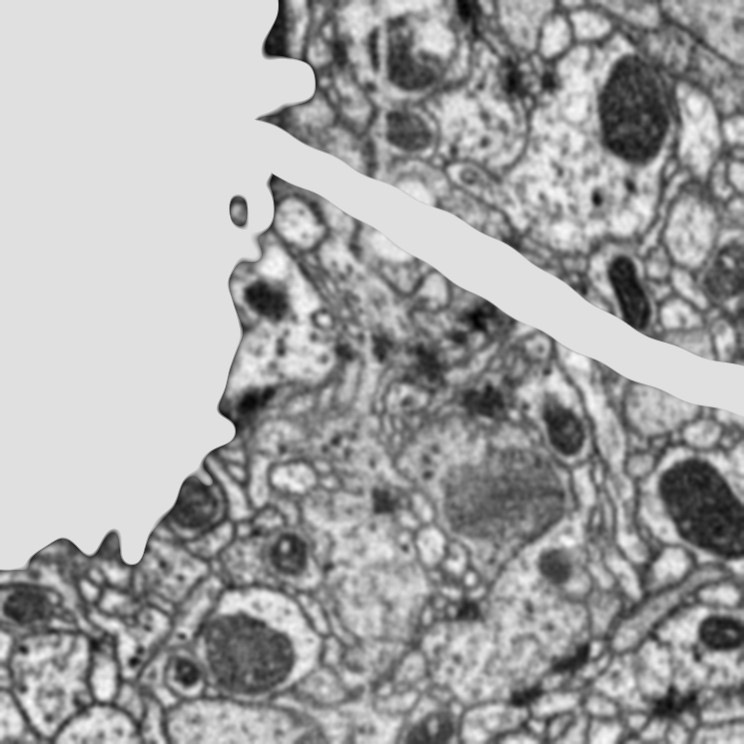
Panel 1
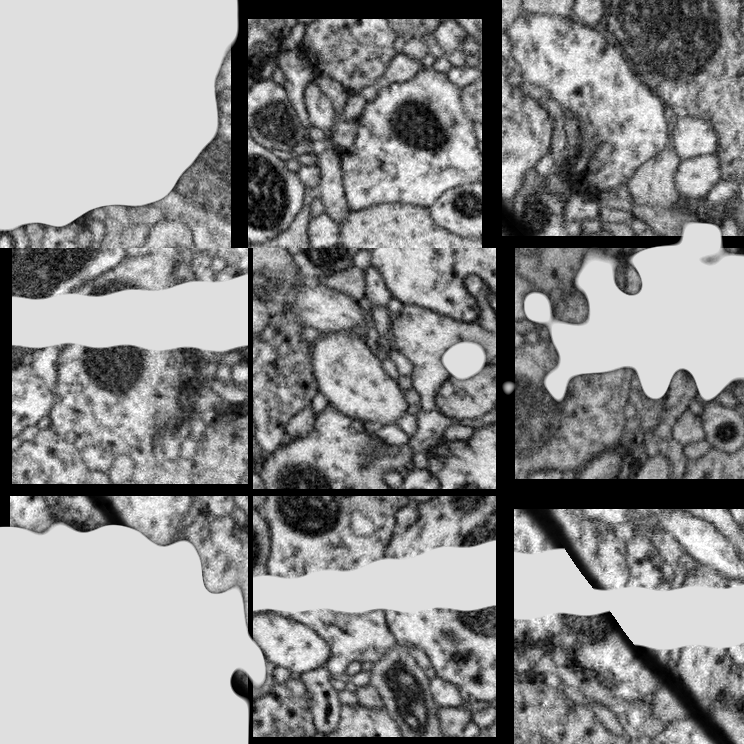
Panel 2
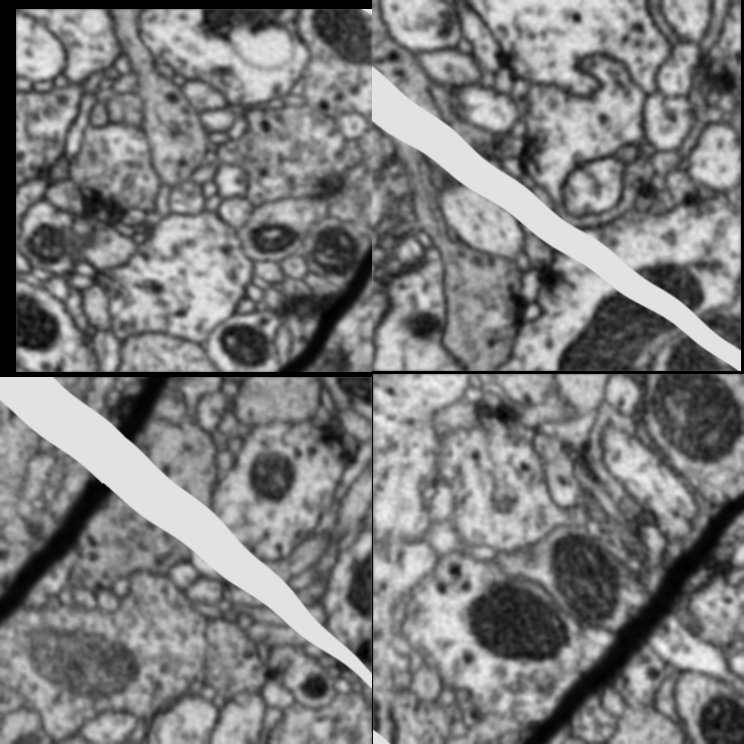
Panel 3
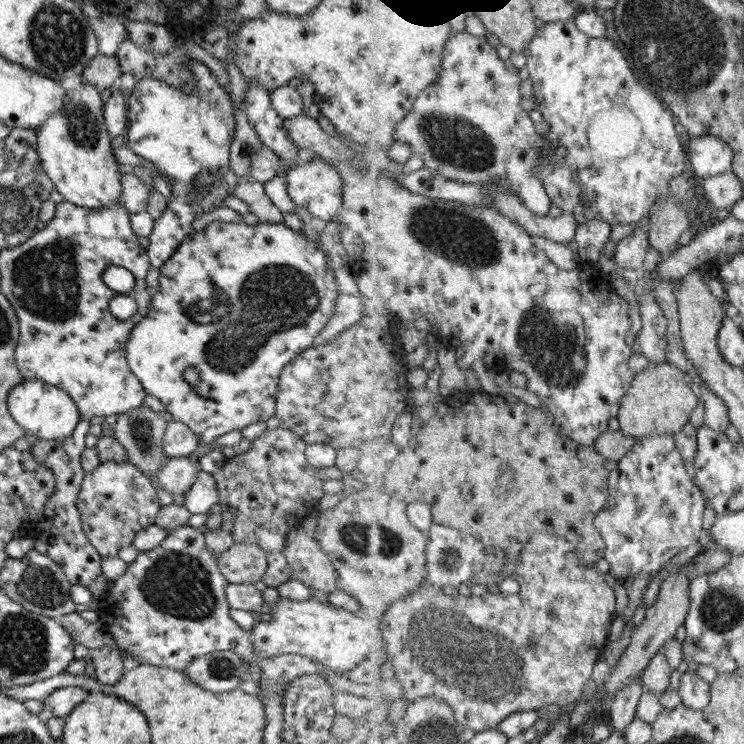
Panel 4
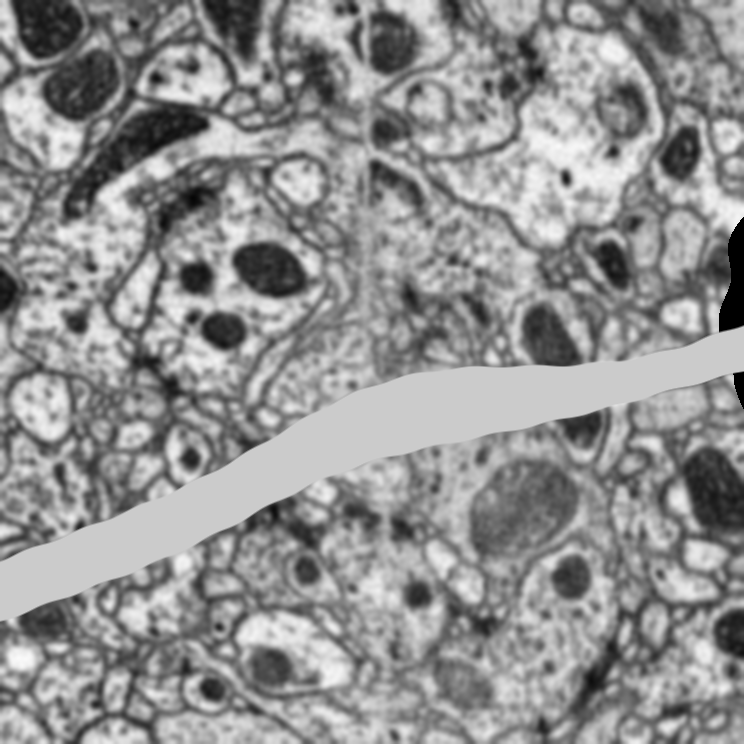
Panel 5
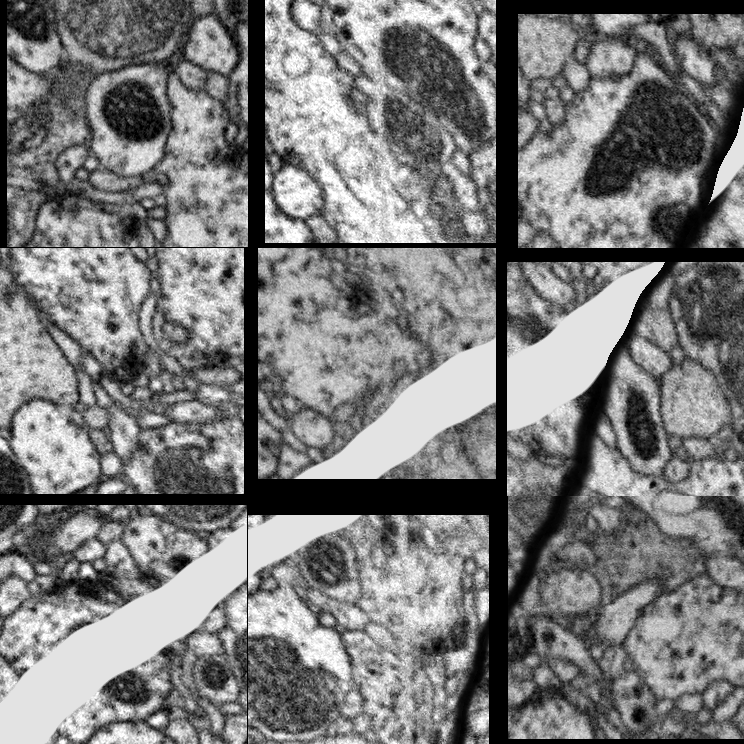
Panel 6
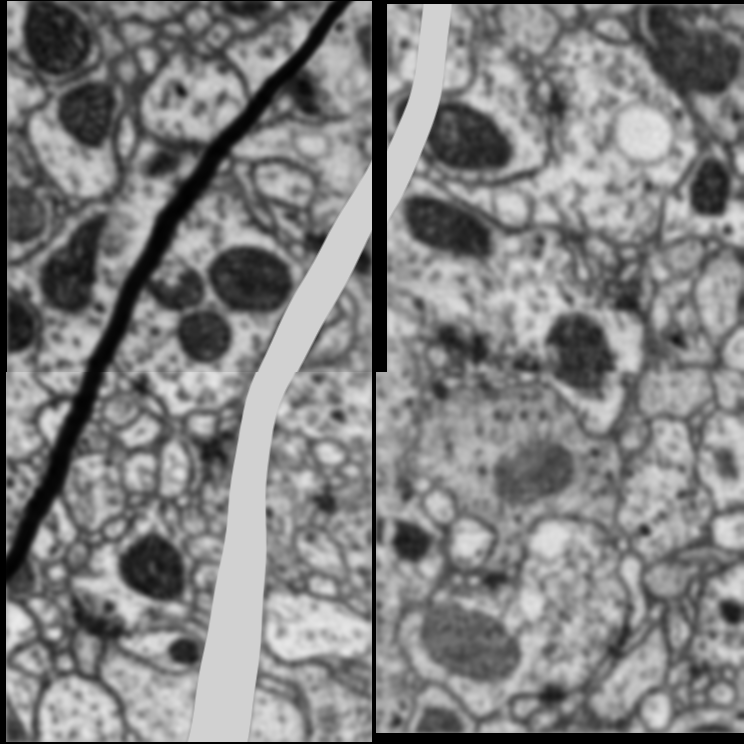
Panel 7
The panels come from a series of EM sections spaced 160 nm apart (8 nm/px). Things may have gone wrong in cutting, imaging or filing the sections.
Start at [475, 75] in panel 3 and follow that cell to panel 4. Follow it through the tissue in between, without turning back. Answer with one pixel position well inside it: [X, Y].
[103, 71]

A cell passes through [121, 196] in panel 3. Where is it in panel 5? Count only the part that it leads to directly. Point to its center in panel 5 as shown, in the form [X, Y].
[112, 466]

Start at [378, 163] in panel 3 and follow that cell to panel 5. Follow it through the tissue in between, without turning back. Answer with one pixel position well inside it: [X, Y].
[5, 202]

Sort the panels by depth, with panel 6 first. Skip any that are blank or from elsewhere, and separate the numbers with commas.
6, 1, 5, 7, 4, 2, 3

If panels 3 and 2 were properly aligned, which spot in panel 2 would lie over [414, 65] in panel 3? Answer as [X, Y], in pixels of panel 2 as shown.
[294, 279]

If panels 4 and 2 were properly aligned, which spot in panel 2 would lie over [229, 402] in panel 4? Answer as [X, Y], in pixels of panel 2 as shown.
[488, 663]

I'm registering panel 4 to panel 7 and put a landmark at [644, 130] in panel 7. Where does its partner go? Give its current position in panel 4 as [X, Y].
[620, 126]

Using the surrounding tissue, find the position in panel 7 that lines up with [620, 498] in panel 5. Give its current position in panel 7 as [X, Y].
[630, 474]

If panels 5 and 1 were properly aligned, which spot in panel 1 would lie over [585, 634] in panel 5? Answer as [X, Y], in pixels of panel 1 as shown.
[572, 622]

